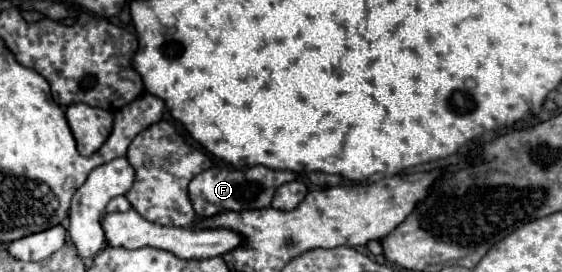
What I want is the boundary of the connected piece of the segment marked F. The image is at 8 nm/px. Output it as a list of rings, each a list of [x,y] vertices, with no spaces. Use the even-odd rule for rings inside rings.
[[[214,165],[208,171],[196,175],[188,185],[188,195],[192,207],[198,217],[212,217],[222,211],[242,211],[242,209],[262,209],[270,207],[274,191],[282,185],[292,181],[296,175],[292,171],[274,171],[262,165],[250,169],[234,169],[230,165]]]

